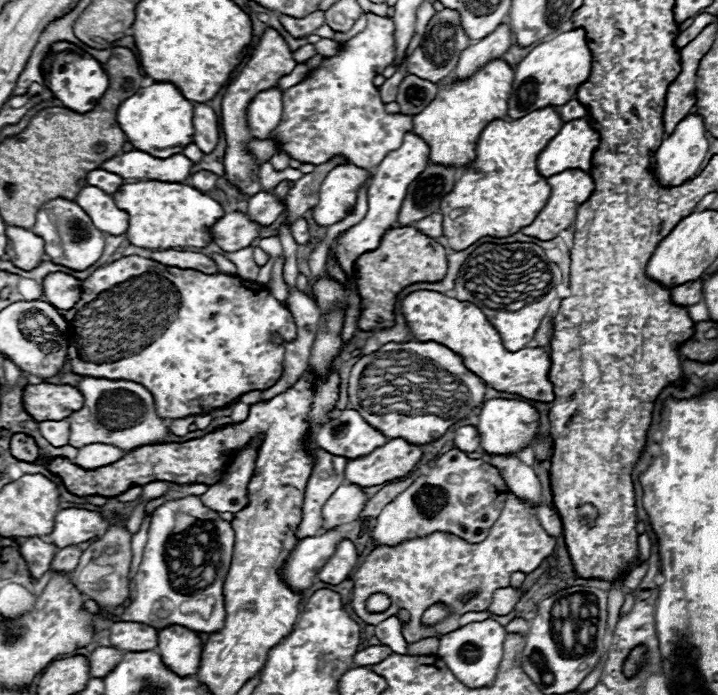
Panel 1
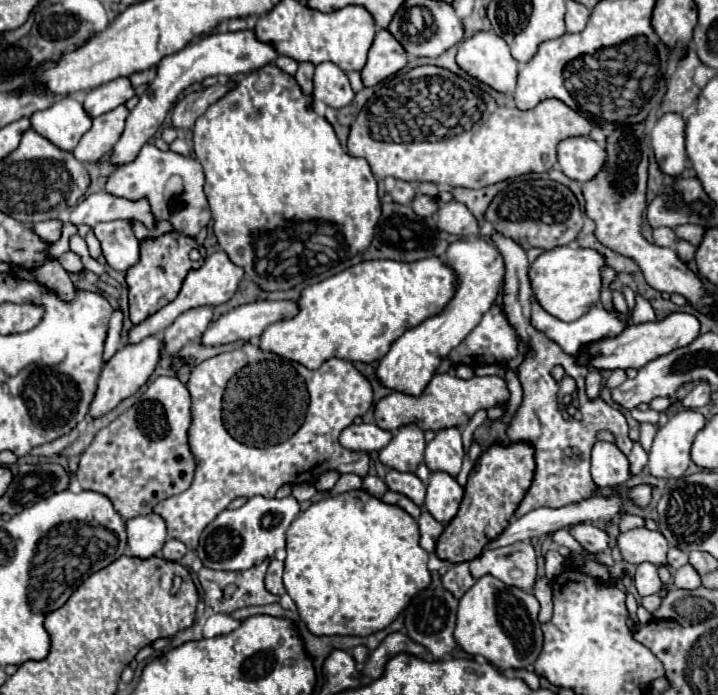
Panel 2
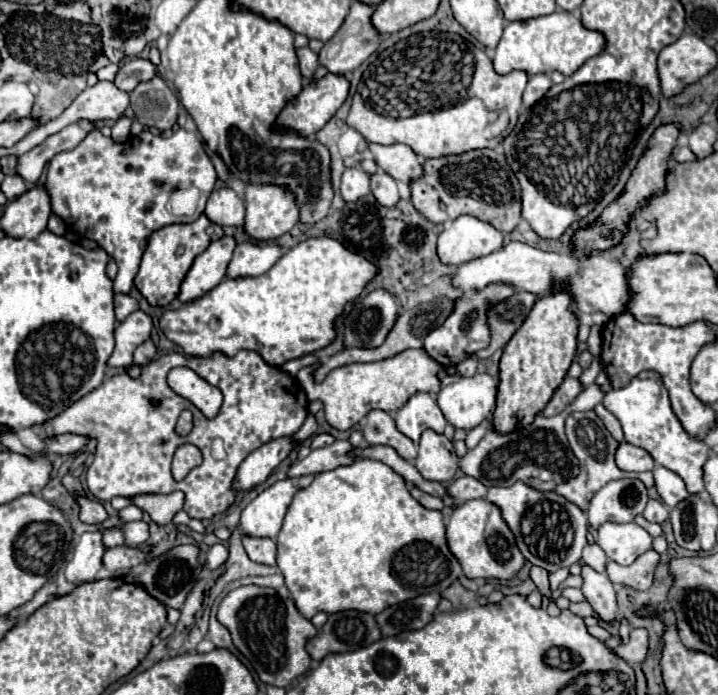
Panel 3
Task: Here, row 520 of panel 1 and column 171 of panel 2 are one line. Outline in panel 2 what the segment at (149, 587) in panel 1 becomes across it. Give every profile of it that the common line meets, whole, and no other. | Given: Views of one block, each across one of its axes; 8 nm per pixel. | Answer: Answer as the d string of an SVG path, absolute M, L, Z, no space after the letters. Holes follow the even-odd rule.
M144 144L136 160L132 160L130 164L120 166L108 178L104 190L112 196L122 196L122 198L128 198L128 200L146 198L148 204L150 204L150 212L152 212L154 220L158 220L158 222L168 220L176 232L182 232L190 238L196 238L196 234L212 218L202 186L204 186L204 172L202 172L202 164L196 158L182 156L182 154L176 154L172 150L162 152L154 144ZM174 176L182 180L182 192L176 198L166 194L166 184Z

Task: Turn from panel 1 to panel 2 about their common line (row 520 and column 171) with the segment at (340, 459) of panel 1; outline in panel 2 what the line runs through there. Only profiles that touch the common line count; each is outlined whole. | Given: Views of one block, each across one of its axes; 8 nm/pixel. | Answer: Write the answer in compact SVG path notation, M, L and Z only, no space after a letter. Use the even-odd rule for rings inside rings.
M216 250L214 254L210 254L210 256L204 260L204 264L202 264L198 270L190 270L190 272L188 272L188 276L186 276L186 280L184 280L184 284L182 284L178 296L176 296L170 304L166 304L166 306L160 308L156 314L152 314L150 318L146 318L144 322L136 324L136 326L130 330L128 342L138 342L138 340L142 340L142 338L146 338L146 336L162 334L164 328L168 328L182 312L190 310L190 308L196 308L196 306L218 306L218 304L222 304L222 302L228 302L228 300L232 298L232 294L238 290L238 284L240 284L242 276L244 276L244 268L242 268L242 266L236 266L236 264L226 256L226 252Z

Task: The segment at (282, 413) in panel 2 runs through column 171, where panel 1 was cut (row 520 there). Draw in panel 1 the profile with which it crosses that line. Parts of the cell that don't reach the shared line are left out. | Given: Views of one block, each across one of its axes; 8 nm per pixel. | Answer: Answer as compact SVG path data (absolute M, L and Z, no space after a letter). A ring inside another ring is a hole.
M508 492L506 506L500 518L492 526L488 538L480 544L468 544L458 536L436 532L424 538L406 540L396 548L382 546L372 550L366 556L364 564L352 574L354 582L352 608L356 616L366 624L378 624L390 616L398 616L398 610L406 608L410 612L410 620L402 636L406 638L408 644L432 636L440 638L460 628L458 618L462 614L486 610L492 602L494 590L506 588L512 572L524 572L524 574L534 572L542 564L542 560L554 552L554 546L556 540L546 534L546 530L538 524L538 518L530 512L530 508L524 506L512 492ZM378 592L390 598L390 608L384 610L382 614L370 614L366 610L366 600ZM470 592L476 592L476 596L464 602L464 596ZM434 602L448 604L456 614L436 624L434 628L424 628L420 624L420 616Z

